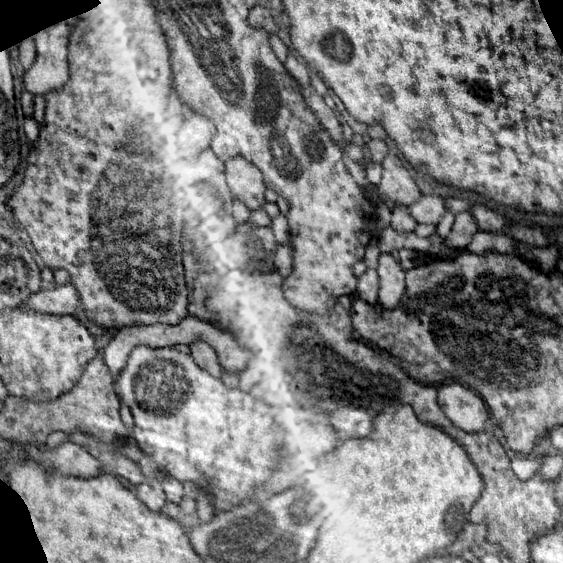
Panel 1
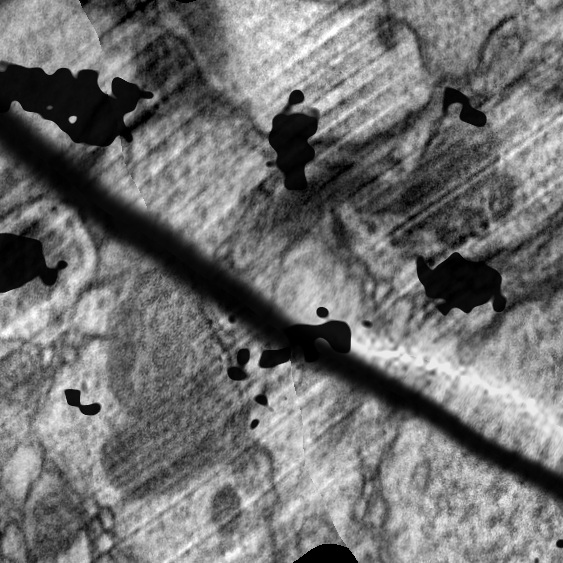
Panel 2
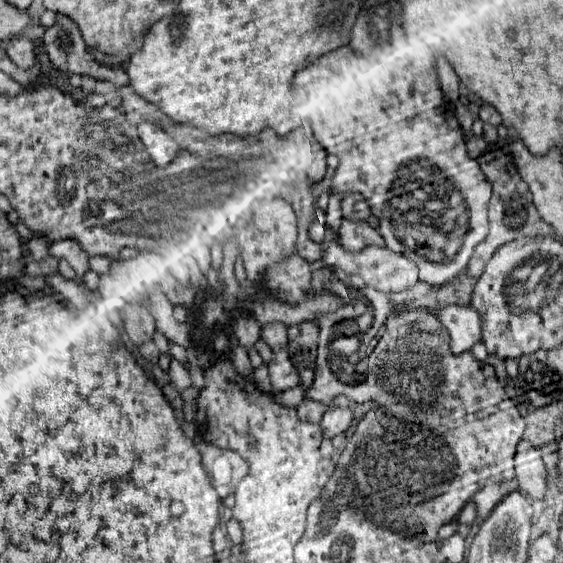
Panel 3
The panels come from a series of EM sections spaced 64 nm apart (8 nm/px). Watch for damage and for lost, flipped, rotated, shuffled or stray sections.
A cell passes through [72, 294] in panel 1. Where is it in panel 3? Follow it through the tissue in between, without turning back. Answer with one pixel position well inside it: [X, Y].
[464, 324]

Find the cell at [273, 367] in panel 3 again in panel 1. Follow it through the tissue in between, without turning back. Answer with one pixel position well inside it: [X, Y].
[245, 183]

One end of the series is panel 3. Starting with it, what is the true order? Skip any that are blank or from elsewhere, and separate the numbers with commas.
3, 2, 1

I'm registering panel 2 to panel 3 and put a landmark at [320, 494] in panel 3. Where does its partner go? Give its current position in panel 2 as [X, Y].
[256, 441]

